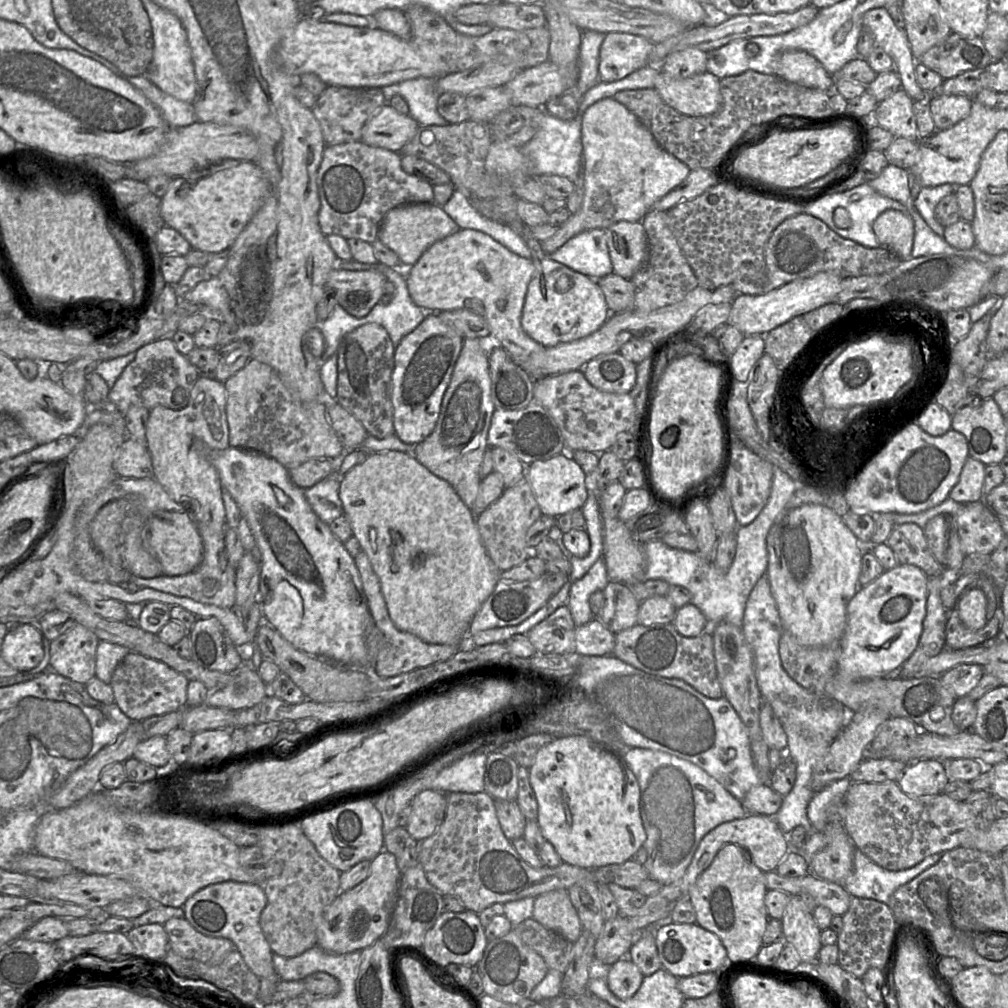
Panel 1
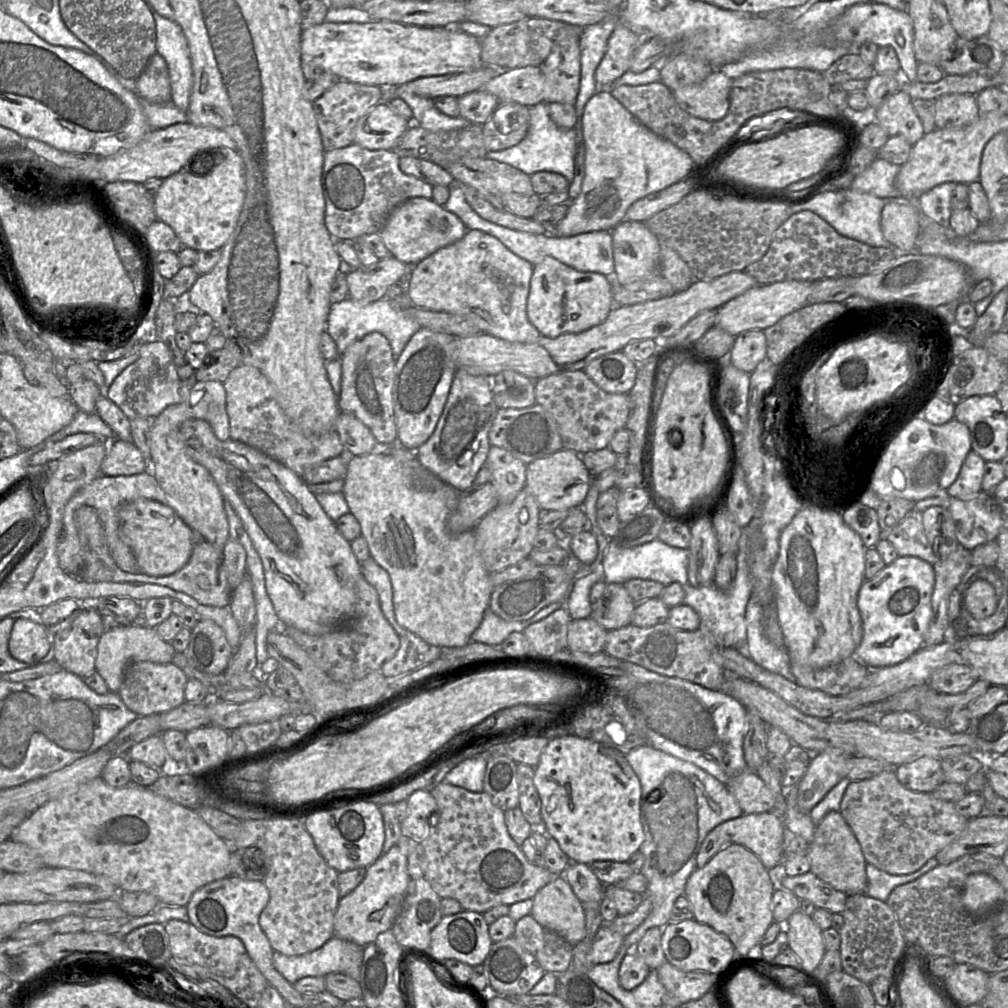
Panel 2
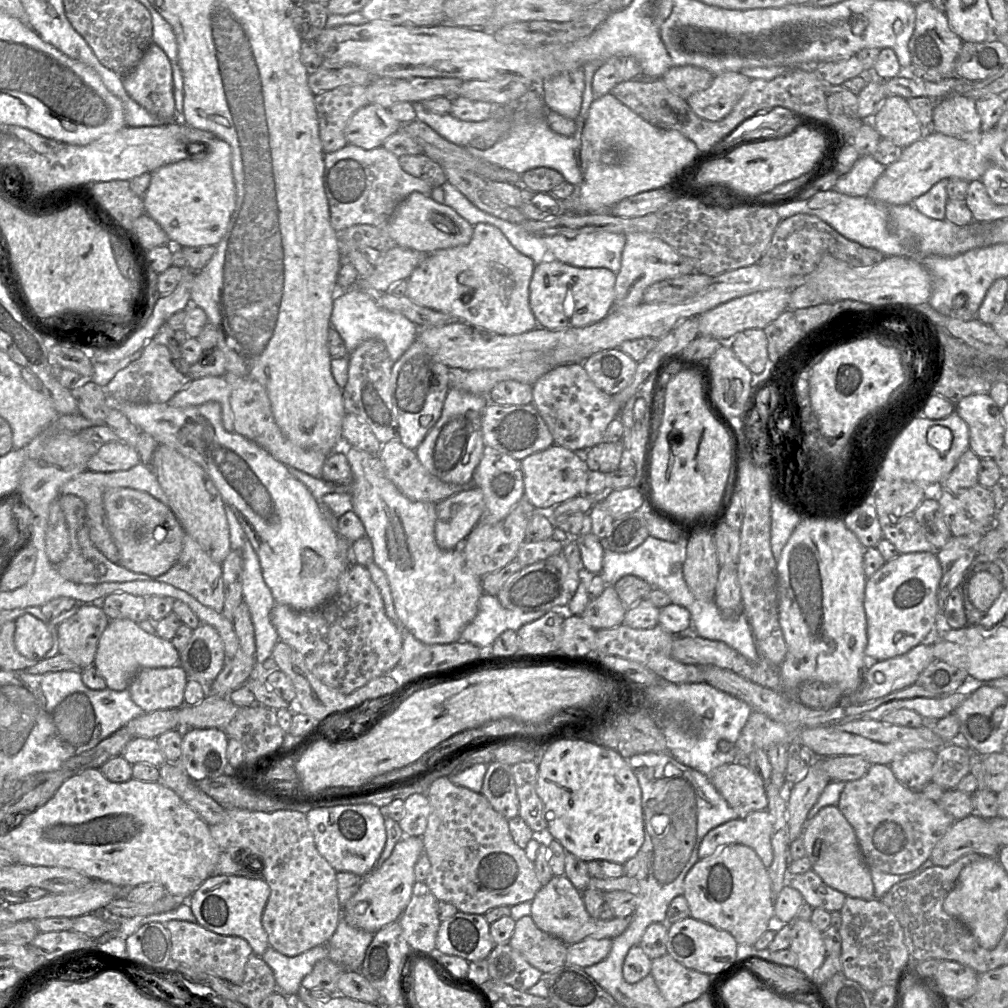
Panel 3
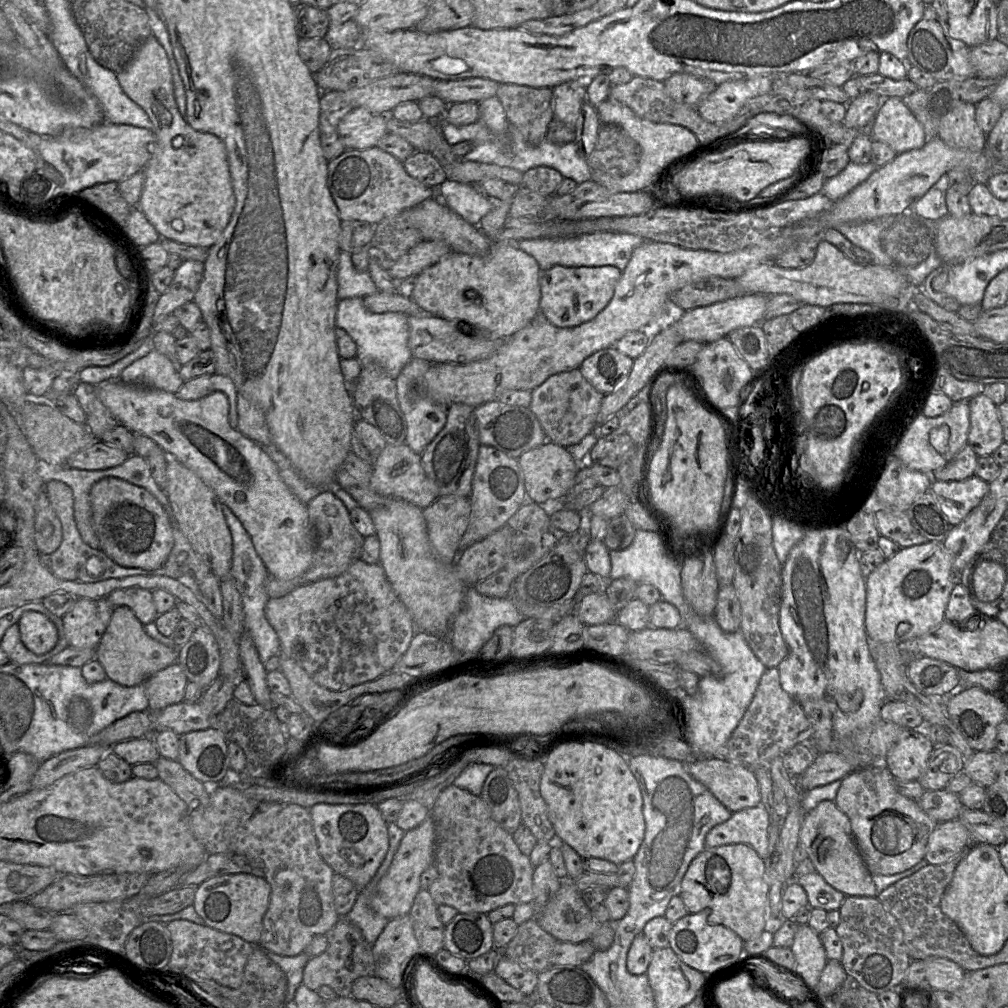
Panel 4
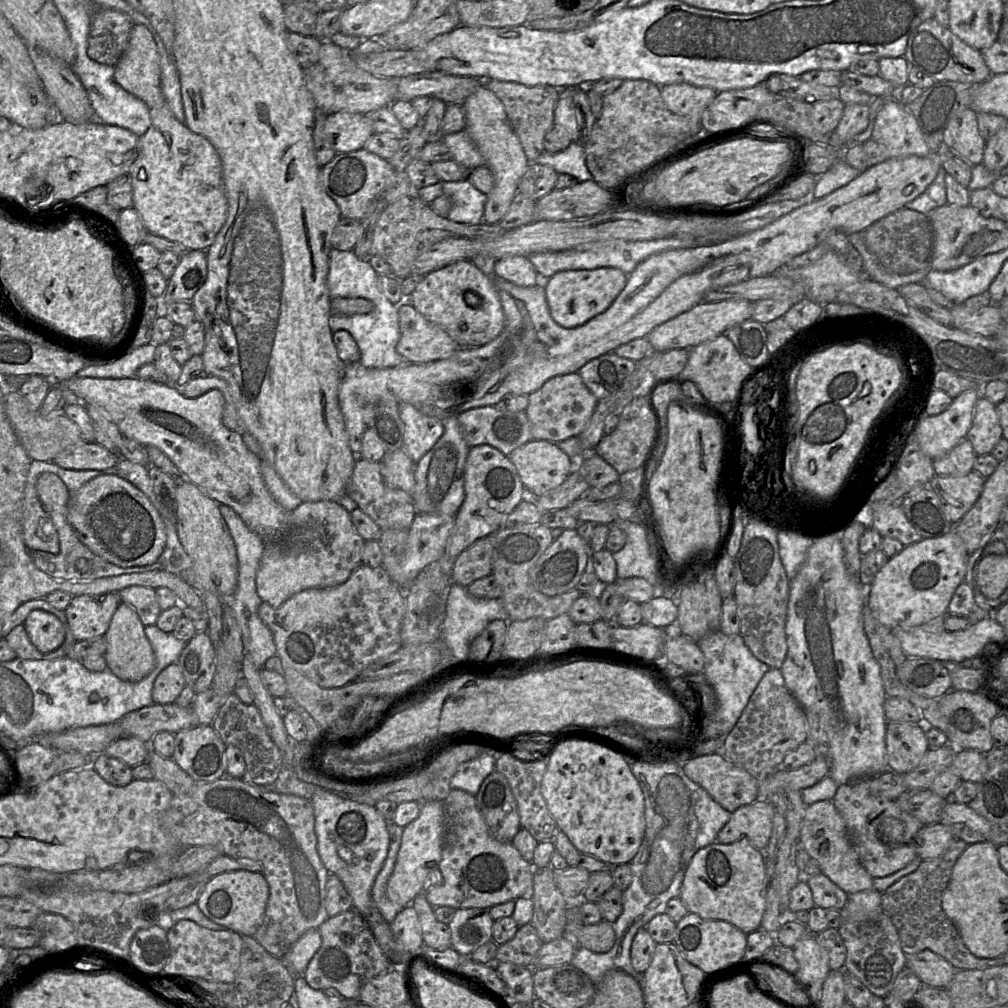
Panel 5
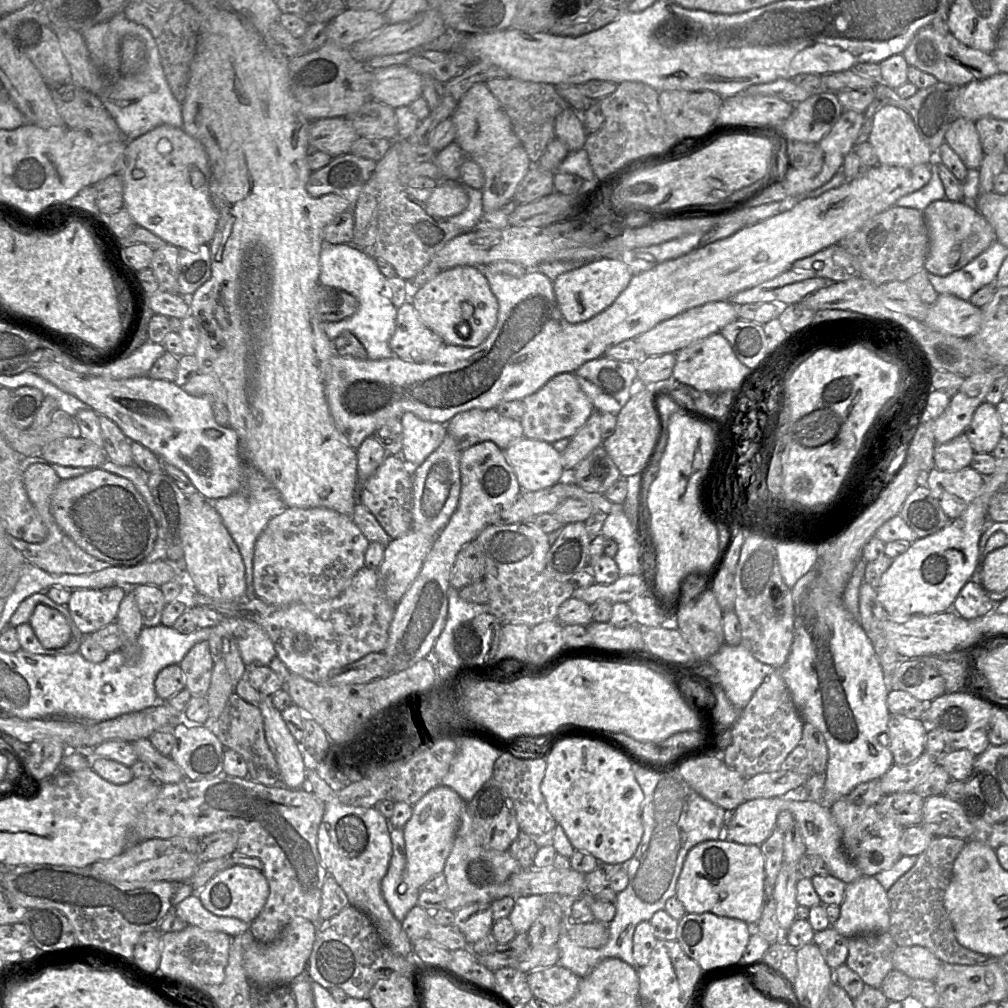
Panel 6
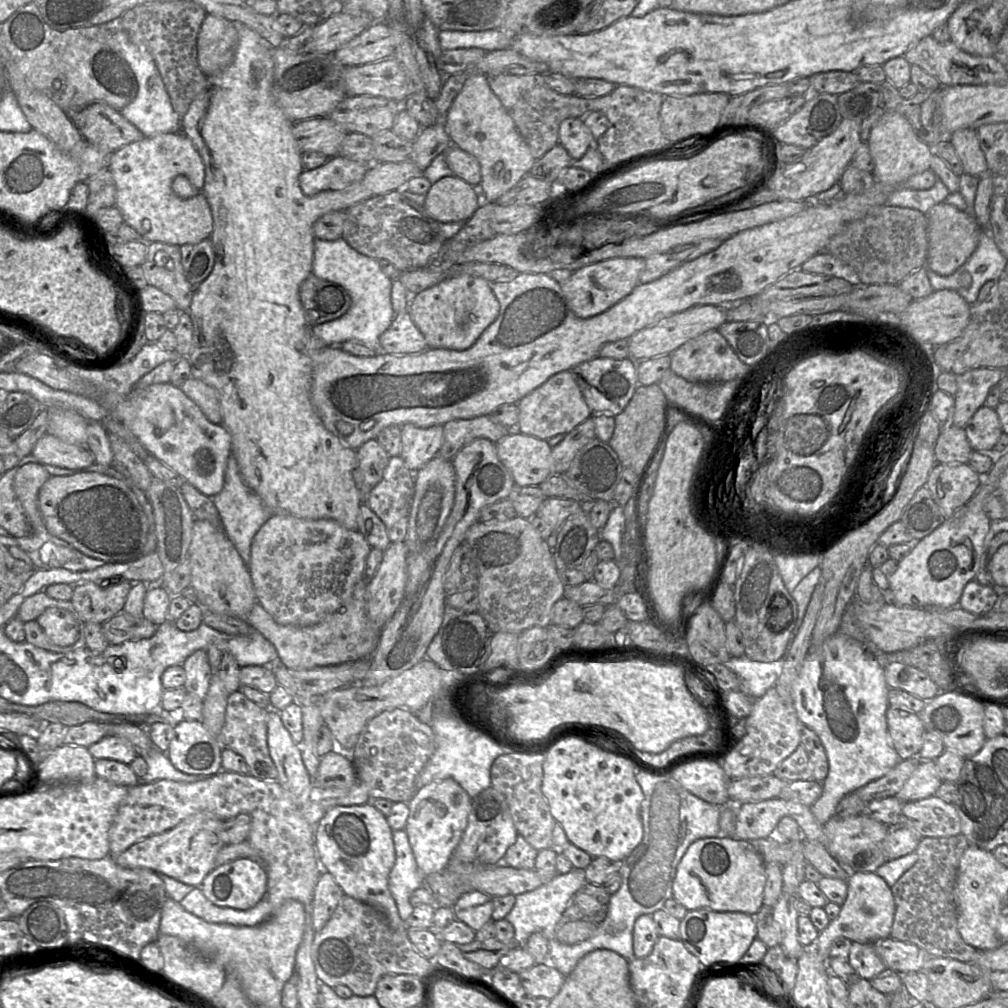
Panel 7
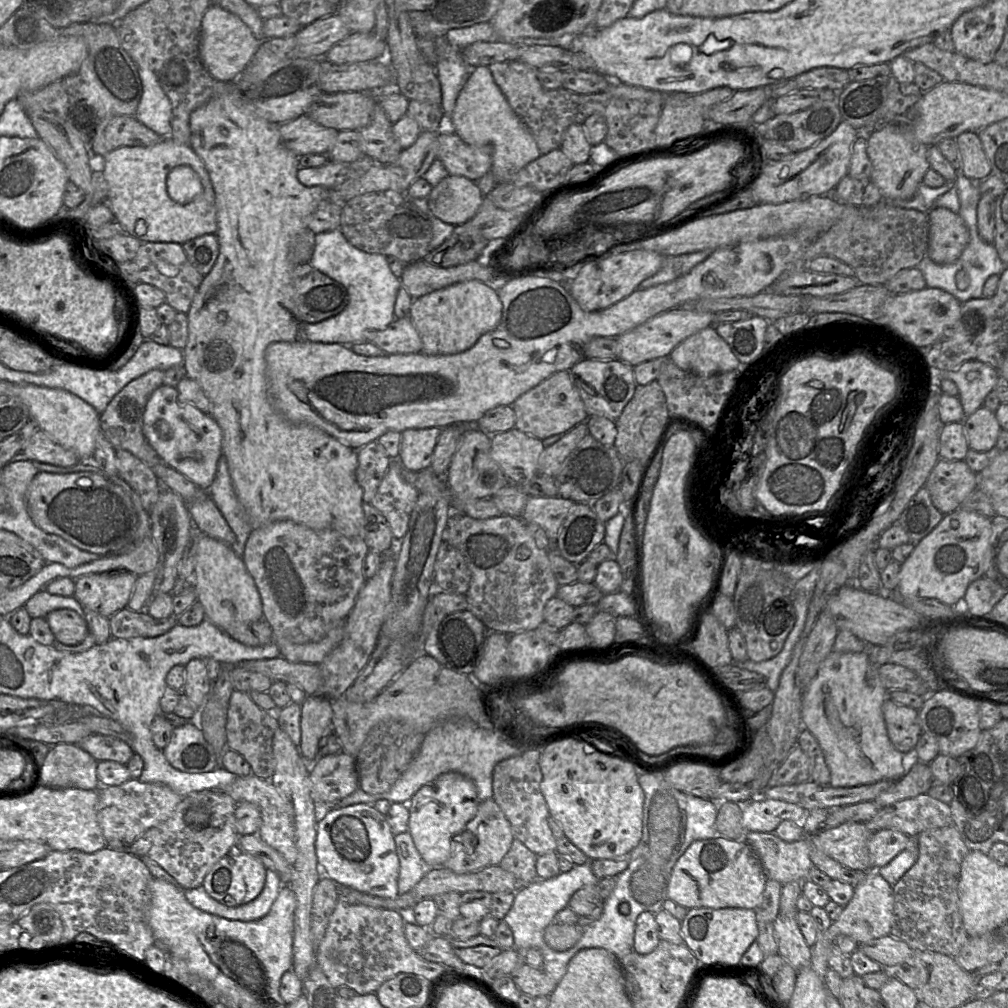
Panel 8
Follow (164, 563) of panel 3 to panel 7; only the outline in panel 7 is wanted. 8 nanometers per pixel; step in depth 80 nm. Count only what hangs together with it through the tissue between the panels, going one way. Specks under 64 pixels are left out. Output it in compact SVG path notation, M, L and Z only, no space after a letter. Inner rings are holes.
M98 472L50 476L38 493L38 507L48 532L83 554L106 563L142 556L148 521L132 490L122 481Z

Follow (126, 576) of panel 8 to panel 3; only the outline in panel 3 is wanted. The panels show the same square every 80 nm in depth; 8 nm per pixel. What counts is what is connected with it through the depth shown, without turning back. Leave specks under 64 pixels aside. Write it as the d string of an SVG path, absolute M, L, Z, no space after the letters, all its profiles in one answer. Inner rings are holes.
M84 604L80 606L74 615L64 620L57 627L59 653L67 656L80 670L93 665L99 639L109 622L110 619L100 604Z

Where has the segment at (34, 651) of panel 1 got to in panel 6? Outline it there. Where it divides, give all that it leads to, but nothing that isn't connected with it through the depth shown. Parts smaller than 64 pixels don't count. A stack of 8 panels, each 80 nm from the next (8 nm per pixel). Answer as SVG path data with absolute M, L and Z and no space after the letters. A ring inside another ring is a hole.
M38 605L28 623L46 649L62 648L71 638L71 627L66 618L49 606Z

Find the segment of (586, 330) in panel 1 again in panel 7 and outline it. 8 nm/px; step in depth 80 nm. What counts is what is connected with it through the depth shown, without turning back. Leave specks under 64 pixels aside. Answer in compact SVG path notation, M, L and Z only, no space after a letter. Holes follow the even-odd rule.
M613 258L584 266L559 284L570 309L577 317L586 319L608 310L629 295L639 283L644 268L645 258Z

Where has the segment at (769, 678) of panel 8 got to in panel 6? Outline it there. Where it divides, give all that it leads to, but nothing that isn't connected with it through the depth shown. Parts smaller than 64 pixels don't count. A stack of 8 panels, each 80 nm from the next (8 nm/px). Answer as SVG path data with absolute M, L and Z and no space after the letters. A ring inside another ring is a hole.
M724 644L707 660L718 671L720 684L729 701L744 709L765 678L775 671L761 663L742 645Z

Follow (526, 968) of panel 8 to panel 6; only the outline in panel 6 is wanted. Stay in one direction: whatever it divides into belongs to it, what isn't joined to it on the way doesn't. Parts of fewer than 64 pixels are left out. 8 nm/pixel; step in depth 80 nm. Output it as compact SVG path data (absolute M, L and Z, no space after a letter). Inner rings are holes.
M560 964L527 973L533 997L553 1007L567 1002L576 994L581 978Z

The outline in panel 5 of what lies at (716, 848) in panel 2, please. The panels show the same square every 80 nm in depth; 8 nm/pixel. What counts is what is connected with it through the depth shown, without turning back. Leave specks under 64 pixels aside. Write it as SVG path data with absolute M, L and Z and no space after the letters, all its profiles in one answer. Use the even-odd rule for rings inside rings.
M767 799L738 808L720 830L715 842L730 844L747 840L760 851L764 851L770 840L773 828L775 807Z

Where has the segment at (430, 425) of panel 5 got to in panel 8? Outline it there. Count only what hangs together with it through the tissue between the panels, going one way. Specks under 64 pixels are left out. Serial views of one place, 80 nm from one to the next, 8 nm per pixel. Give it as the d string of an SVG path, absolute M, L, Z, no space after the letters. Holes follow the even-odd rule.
M443 428L407 429L401 432L399 464L411 471L431 467L433 452Z

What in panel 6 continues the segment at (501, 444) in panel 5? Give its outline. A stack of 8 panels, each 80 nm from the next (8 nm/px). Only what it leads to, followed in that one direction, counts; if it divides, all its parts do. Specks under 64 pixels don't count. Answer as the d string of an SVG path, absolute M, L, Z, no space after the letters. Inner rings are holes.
M495 409L460 412L446 423L446 429L461 451L483 441L491 441L504 451L524 437L520 420L504 417Z

